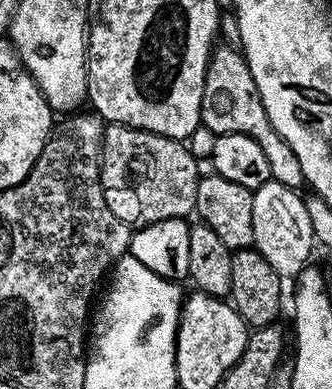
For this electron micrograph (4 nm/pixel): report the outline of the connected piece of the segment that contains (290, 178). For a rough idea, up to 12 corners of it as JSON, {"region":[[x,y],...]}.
{"region":[[213,48],[200,124],[250,135],[272,180],[295,190],[302,163],[274,131],[239,48]]}

